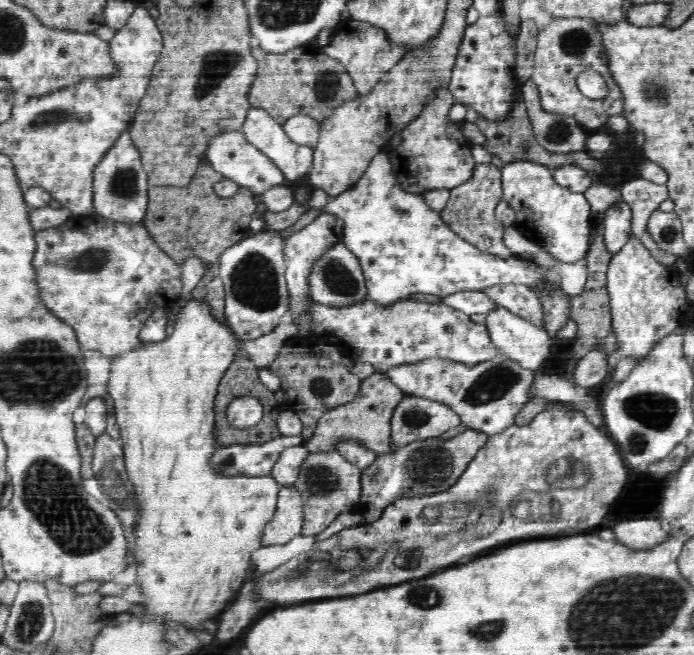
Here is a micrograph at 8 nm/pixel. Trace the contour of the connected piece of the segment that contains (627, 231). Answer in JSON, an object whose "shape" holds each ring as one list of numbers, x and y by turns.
{"shape":[[616,201,603,214,603,244,614,257,628,240,633,236,632,209,628,203]]}

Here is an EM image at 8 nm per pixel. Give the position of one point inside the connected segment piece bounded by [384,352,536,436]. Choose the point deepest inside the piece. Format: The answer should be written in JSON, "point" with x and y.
{"point":[487,396]}

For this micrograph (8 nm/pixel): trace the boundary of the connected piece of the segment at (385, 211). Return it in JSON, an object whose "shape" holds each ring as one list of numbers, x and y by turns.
{"shape":[[388,151,379,152,371,158,366,172,348,189,330,195,322,189,312,189,310,197,303,204,306,210,322,211,341,217,345,224,342,242,353,252,361,264,368,288,369,299,378,307,388,309,411,294,422,293,436,295,440,298,462,290,482,290,483,288,504,286,505,284,525,284,531,287,540,283,548,275,548,269,528,259,510,256,507,259,478,250,466,239,458,236,442,220,441,213,428,208,424,195,402,189,392,159]]}

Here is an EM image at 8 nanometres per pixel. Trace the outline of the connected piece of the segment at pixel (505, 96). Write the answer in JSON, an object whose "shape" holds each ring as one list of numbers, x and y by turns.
{"shape":[[500,14,478,18,472,26,467,26,448,84,455,103,469,106,490,122,506,120,522,86,515,71,516,46,502,25]]}

